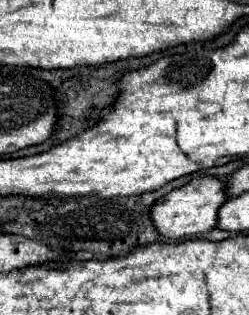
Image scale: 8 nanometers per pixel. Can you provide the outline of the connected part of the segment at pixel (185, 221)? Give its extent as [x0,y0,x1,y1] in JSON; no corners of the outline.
[152,177,228,241]

